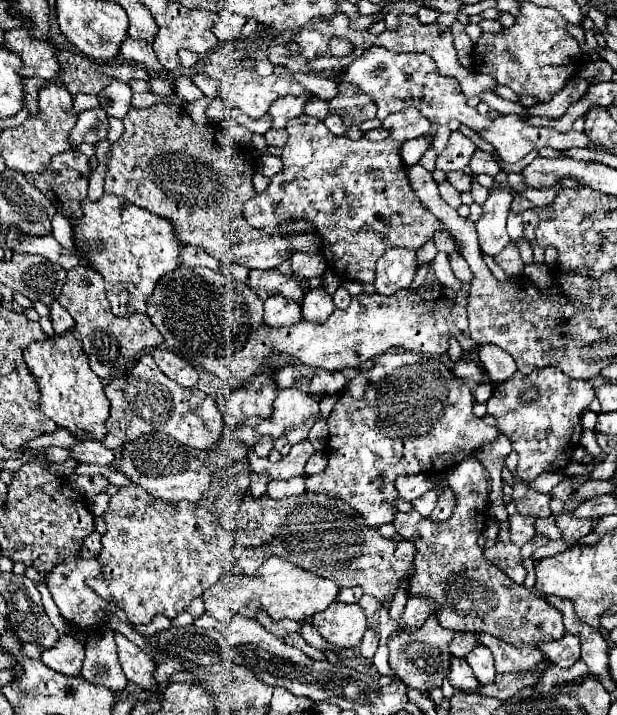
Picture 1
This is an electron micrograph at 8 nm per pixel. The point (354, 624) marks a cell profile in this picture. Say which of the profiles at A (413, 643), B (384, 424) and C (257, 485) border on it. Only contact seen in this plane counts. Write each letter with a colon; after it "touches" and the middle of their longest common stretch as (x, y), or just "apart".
A: apart
B: apart
C: apart

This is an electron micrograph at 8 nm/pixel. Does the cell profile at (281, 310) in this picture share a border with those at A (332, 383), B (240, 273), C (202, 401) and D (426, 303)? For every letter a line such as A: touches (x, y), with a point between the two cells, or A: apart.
A: apart
B: apart
C: apart
D: touches (286, 327)

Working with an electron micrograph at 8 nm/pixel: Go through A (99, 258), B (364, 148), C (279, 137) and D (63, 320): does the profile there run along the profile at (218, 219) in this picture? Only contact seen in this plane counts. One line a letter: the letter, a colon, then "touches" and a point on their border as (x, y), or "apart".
A: touches (149, 211)
B: touches (280, 223)
C: apart
D: apart

